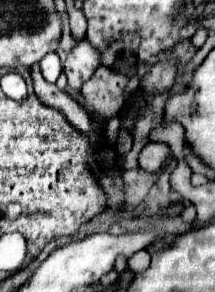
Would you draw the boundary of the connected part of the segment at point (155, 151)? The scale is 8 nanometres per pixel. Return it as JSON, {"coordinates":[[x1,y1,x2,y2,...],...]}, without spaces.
{"coordinates":[[149,141,143,147,141,155,139,155,139,167,143,171,147,171,147,173,159,173,161,165,169,157,169,153,171,153,171,149,169,149,167,143,153,143,153,141]]}

